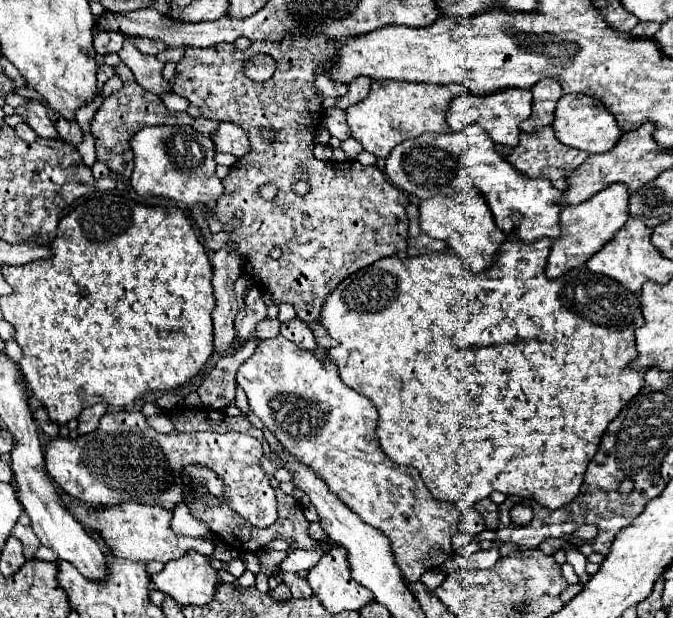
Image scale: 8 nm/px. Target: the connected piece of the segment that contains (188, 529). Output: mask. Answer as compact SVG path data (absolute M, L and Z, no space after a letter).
M177 504L173 508L173 528L177 534L185 534L185 536L203 536L207 534L207 524L195 520L185 504Z

